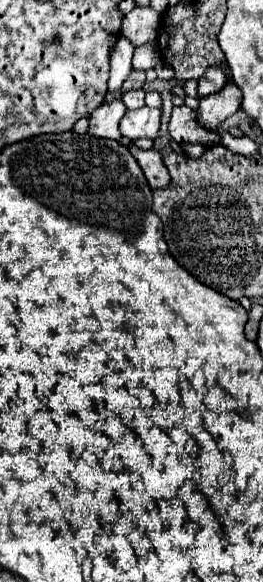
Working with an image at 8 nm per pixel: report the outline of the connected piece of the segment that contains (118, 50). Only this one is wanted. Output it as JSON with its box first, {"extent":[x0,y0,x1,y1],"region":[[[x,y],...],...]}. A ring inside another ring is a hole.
{"extent":[108,37,134,93],"region":[[[118,37],[110,53],[108,91],[116,93],[122,87],[122,83],[128,79],[128,75],[132,73],[132,55],[134,55],[134,45],[128,39]]]}

